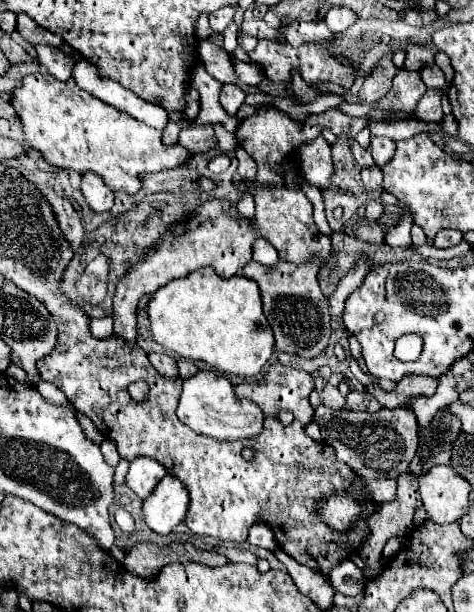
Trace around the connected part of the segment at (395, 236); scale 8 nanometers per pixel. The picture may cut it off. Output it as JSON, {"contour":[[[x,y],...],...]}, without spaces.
{"contour":[[[406,212],[402,213],[401,220],[397,226],[390,229],[385,235],[386,243],[391,247],[407,247],[412,243],[410,230],[413,220]]]}

